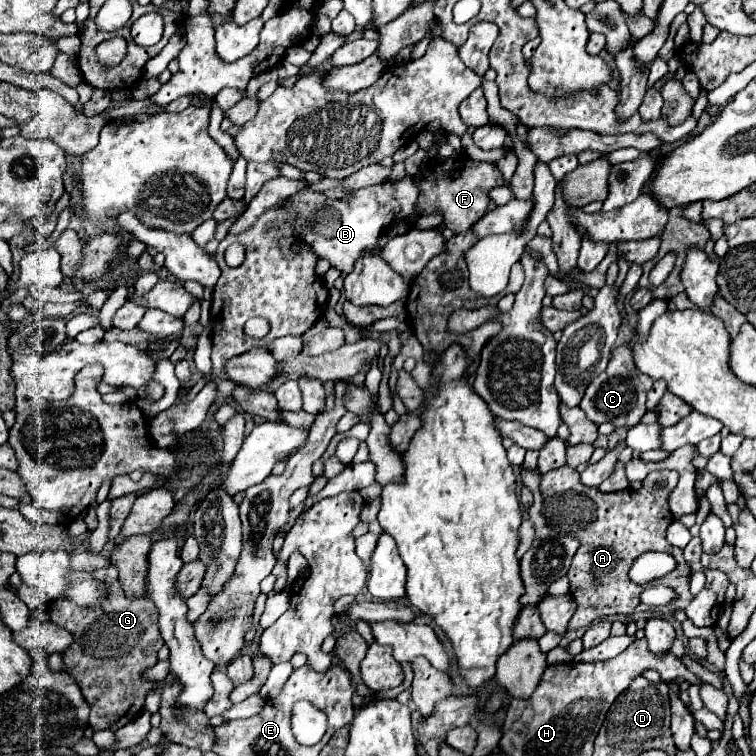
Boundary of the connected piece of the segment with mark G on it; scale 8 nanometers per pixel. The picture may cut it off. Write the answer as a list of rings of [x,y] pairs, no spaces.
[[[91,568],[89,570],[93,574],[93,578],[97,578],[99,582],[105,584],[107,588],[107,596],[103,598],[103,602],[95,608],[79,608],[75,604],[71,604],[67,598],[59,598],[55,602],[49,604],[49,620],[61,628],[65,628],[67,632],[73,634],[73,644],[65,650],[63,656],[63,670],[73,674],[81,686],[81,692],[87,700],[87,704],[91,706],[91,718],[89,724],[93,726],[93,730],[119,730],[125,724],[133,722],[145,704],[145,696],[149,692],[159,692],[161,694],[160,714],[162,732],[167,736],[167,740],[177,742],[177,744],[185,744],[189,748],[199,748],[201,752],[209,752],[213,748],[213,728],[207,724],[209,718],[203,712],[197,710],[183,710],[177,704],[177,696],[181,694],[179,684],[169,684],[161,682],[147,682],[143,678],[143,672],[149,670],[151,666],[157,664],[157,652],[163,646],[163,638],[159,636],[159,628],[157,628],[157,608],[149,606],[149,598],[127,598],[117,582],[117,570],[113,568]]]

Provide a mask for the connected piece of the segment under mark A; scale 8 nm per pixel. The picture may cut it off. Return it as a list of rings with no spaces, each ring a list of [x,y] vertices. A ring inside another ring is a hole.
[[[563,466],[561,470],[551,470],[547,474],[541,476],[541,492],[545,494],[545,516],[549,518],[549,526],[557,528],[557,530],[565,530],[567,534],[573,534],[575,538],[579,538],[581,546],[577,550],[577,554],[573,556],[573,564],[569,568],[569,582],[571,582],[571,596],[577,602],[577,610],[569,622],[569,630],[577,630],[583,626],[589,626],[593,620],[601,620],[613,614],[635,614],[635,612],[665,612],[669,614],[671,610],[685,610],[689,606],[689,602],[693,600],[693,594],[689,592],[689,574],[691,568],[687,566],[685,558],[683,558],[683,550],[671,546],[665,536],[667,536],[667,526],[673,522],[673,514],[669,510],[669,494],[673,492],[673,488],[677,486],[677,472],[671,470],[655,470],[651,472],[651,476],[645,480],[641,490],[621,490],[621,492],[613,492],[613,494],[603,494],[599,488],[589,488],[585,484],[581,484],[579,480],[579,472]],[[657,480],[667,480],[665,488],[655,488]],[[649,550],[657,550],[657,552],[667,552],[677,560],[677,570],[665,574],[663,578],[657,578],[657,584],[667,584],[671,588],[675,588],[679,592],[679,600],[667,608],[653,608],[653,606],[645,606],[639,600],[639,594],[645,590],[645,586],[633,584],[629,580],[629,568],[633,564],[635,558],[639,558],[641,554],[649,552]]]

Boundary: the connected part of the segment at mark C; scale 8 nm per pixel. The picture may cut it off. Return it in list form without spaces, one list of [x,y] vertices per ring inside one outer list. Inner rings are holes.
[[[619,346],[613,350],[609,366],[605,372],[595,376],[591,384],[585,390],[585,396],[581,400],[581,410],[587,414],[587,418],[595,424],[609,422],[617,428],[631,428],[639,424],[639,420],[645,414],[645,396],[649,388],[653,386],[653,380],[647,374],[641,374],[633,362],[629,346]]]

